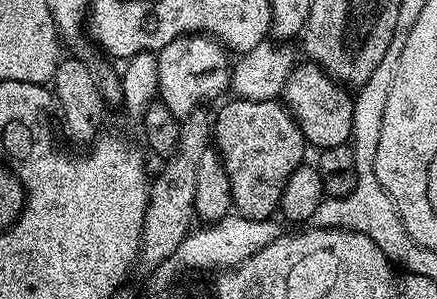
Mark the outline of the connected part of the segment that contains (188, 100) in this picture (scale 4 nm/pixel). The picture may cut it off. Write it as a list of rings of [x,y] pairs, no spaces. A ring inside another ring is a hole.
[[[205,34],[181,36],[156,54],[158,58],[158,94],[157,99],[172,114],[185,118],[195,112],[205,100],[214,100],[222,91],[230,88],[232,60],[226,57],[227,49],[219,40]]]

